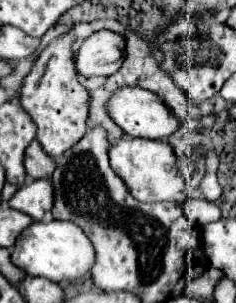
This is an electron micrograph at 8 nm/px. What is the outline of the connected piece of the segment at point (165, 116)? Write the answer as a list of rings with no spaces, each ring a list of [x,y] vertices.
[[[125,86],[119,88],[113,98],[107,104],[109,116],[123,128],[125,134],[135,136],[135,138],[155,138],[155,140],[163,140],[167,136],[171,136],[173,132],[177,132],[179,128],[179,120],[173,114],[173,110],[153,92],[143,90],[143,88],[135,88],[135,86]]]

